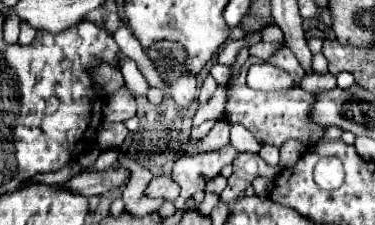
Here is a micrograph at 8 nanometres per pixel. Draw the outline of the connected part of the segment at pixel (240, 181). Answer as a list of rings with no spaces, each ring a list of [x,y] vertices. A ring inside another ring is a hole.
[[[238,154],[234,164],[232,164],[232,176],[228,178],[228,186],[224,188],[224,192],[220,194],[220,200],[224,200],[226,204],[234,202],[240,192],[244,192],[252,180],[256,176],[266,176],[266,178],[274,178],[278,174],[278,168],[268,166],[258,154]]]

